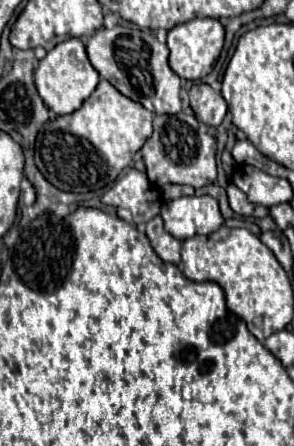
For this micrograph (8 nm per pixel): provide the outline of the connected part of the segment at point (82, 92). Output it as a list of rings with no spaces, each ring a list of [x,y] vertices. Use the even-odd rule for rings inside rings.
[[[80,39],[62,41],[52,51],[48,51],[48,55],[38,63],[34,77],[40,97],[44,99],[46,107],[50,107],[56,115],[68,115],[76,111],[100,81],[100,75],[88,61],[84,43]]]

